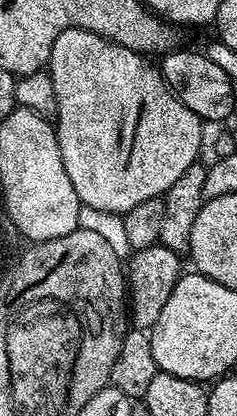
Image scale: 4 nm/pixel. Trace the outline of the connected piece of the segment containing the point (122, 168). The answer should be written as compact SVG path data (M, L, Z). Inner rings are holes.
M71 27L62 33L58 33L58 41L54 41L54 49L50 53L46 64L46 70L54 81L54 97L56 98L56 114L54 116L54 126L58 137L58 149L62 149L62 165L66 165L66 177L70 177L70 185L74 185L74 193L78 193L81 204L85 207L102 209L118 216L123 216L124 212L134 209L134 205L142 205L142 201L150 201L164 196L200 159L200 147L203 145L203 122L182 101L178 98L164 80L163 75L155 66L152 67L147 58L138 51L131 51L98 33L90 33L86 29Z

